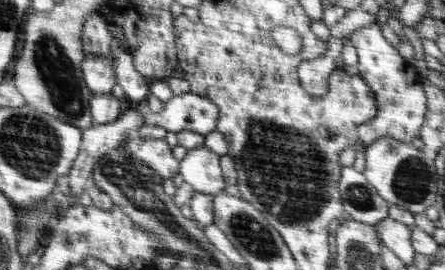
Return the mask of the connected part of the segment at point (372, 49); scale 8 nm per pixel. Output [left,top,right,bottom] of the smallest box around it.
[348,22,427,148]

